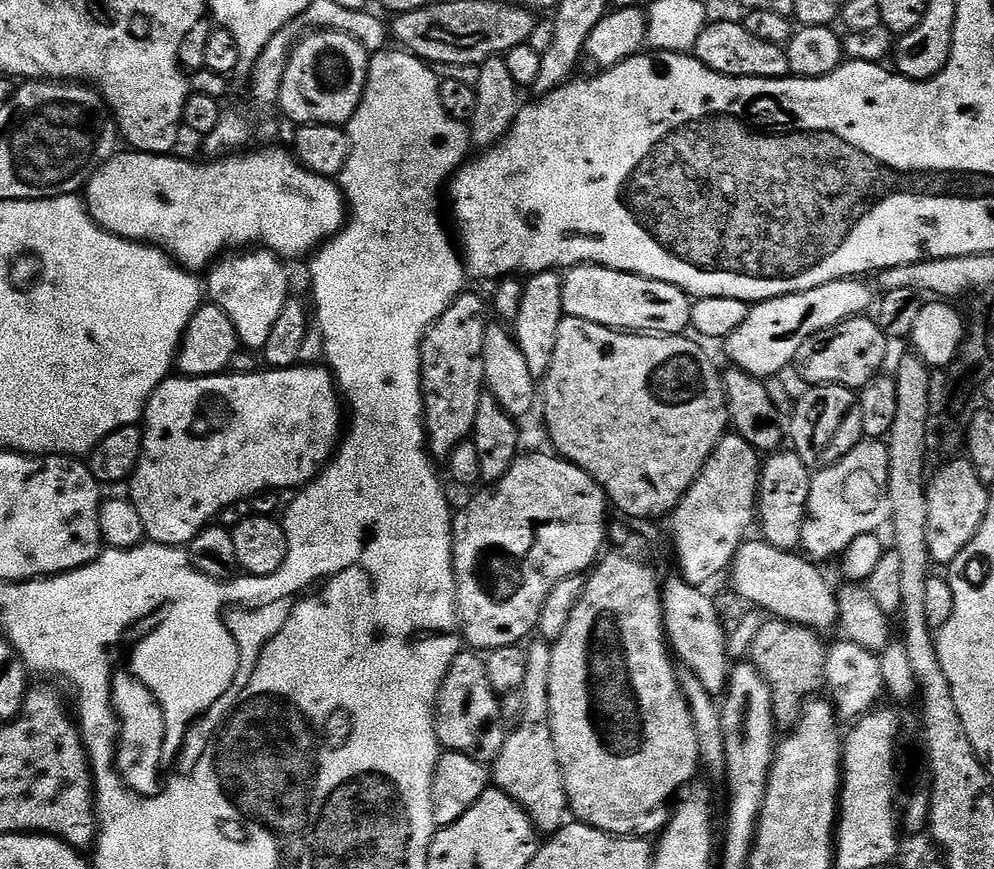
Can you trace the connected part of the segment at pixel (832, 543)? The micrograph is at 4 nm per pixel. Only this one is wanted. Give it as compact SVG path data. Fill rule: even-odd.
M863 440L838 463L813 475L805 508L801 547L816 562L839 557L856 538L873 535L891 521L889 450L880 440Z

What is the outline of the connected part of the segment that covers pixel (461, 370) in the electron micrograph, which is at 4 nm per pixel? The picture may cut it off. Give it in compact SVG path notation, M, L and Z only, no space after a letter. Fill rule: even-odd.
M468 290L432 325L432 331L428 333L421 349L424 416L433 457L451 457L455 448L471 437L478 402L486 392L484 349L481 344L480 300L472 290Z

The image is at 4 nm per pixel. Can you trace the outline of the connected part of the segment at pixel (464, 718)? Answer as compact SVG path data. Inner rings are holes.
M464 650L452 663L444 685L440 688L440 698L436 706L436 737L440 740L441 749L461 752L481 762L495 762L498 754L506 747L506 725L500 713L500 697L496 695L494 686L490 686L490 677L486 674L484 662L483 655Z

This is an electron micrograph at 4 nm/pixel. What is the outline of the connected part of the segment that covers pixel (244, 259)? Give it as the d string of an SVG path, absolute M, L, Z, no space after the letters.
M248 250L243 254L232 254L221 259L211 265L207 273L207 299L222 310L226 310L245 349L264 349L266 341L270 338L270 330L274 330L274 322L277 322L278 316L290 301L288 272L284 267L285 261L275 252Z

